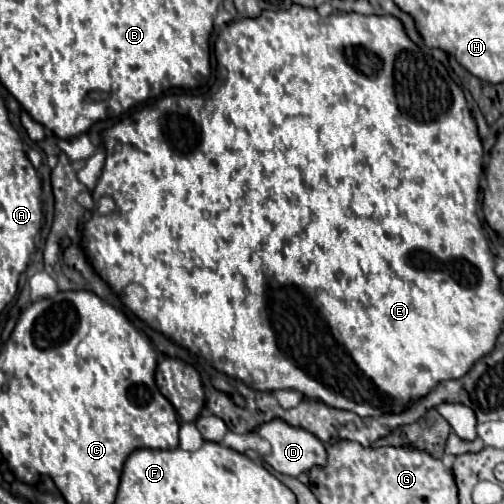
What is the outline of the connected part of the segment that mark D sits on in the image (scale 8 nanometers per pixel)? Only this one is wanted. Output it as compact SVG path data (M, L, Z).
M274 419L266 425L260 425L256 435L270 441L272 453L266 457L266 461L278 473L298 477L300 473L326 465L326 447L304 429L294 429L284 421Z

